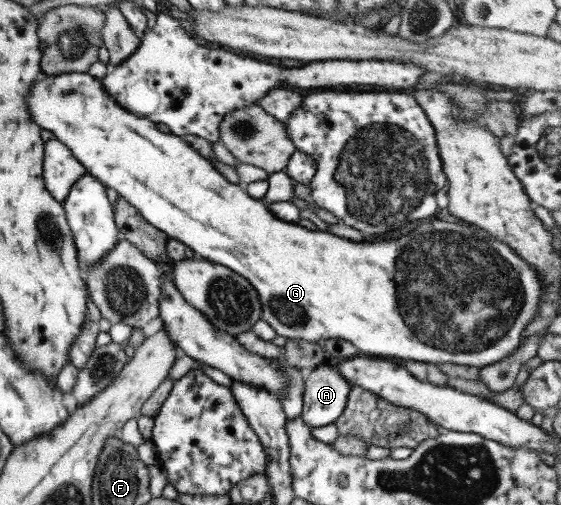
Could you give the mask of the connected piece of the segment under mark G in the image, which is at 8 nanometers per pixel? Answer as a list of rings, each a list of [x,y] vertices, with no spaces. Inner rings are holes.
[[[71,72],[56,76],[45,75],[42,76],[42,79],[35,80],[34,86],[30,88],[30,96],[28,96],[28,110],[30,110],[32,120],[42,129],[50,130],[56,139],[65,144],[91,176],[94,176],[106,187],[114,189],[119,197],[126,199],[130,205],[134,206],[148,223],[165,232],[169,239],[178,240],[186,247],[190,247],[196,256],[221,264],[247,278],[257,290],[262,304],[261,320],[268,322],[278,336],[285,336],[287,339],[304,339],[311,343],[318,342],[321,338],[325,340],[342,338],[342,340],[352,342],[359,355],[391,359],[398,362],[403,360],[430,364],[448,362],[476,366],[476,368],[481,369],[510,356],[518,348],[519,342],[522,340],[521,332],[525,329],[525,326],[532,323],[532,320],[540,312],[538,308],[540,308],[544,287],[543,283],[540,282],[541,278],[538,278],[539,274],[536,274],[525,260],[512,252],[510,246],[492,238],[489,232],[479,230],[478,227],[470,224],[458,226],[458,224],[452,222],[434,220],[430,224],[418,226],[414,232],[410,232],[410,236],[402,236],[398,240],[388,240],[388,242],[384,240],[384,242],[368,243],[365,241],[354,242],[334,236],[330,232],[312,231],[298,223],[282,221],[274,217],[266,202],[251,198],[248,192],[242,190],[240,186],[226,180],[212,162],[202,157],[185,138],[172,133],[161,132],[154,121],[146,117],[136,116],[122,108],[122,105],[119,105],[117,100],[114,100],[107,93],[102,81],[89,73]]]

